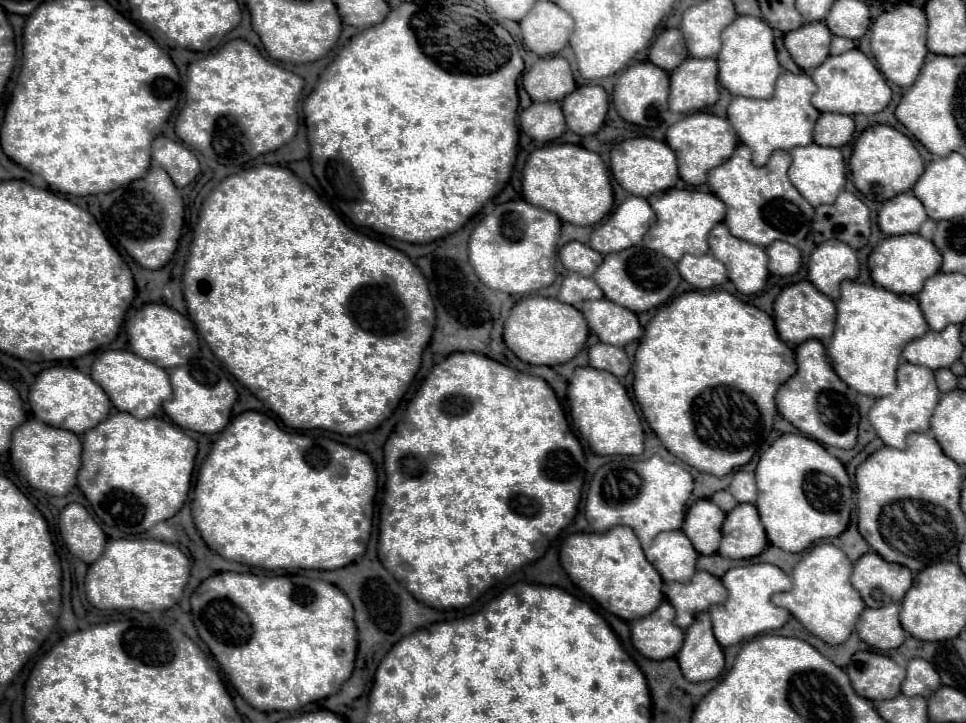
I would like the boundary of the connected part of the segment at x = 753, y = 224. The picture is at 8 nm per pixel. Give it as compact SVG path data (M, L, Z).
M739 144L725 164L709 172L707 184L711 192L727 206L725 224L733 236L757 246L769 246L775 240L797 244L807 236L813 220L813 206L789 182L789 164L791 154L781 150L773 152L769 162L759 168L747 160L747 146Z

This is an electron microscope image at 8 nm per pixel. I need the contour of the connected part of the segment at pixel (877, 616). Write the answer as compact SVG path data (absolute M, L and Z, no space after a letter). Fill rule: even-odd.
M899 604L865 608L857 620L857 634L877 650L899 648L905 640L905 630L899 622Z

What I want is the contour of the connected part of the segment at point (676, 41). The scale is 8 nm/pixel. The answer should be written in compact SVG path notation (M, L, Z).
M665 28L649 48L649 62L665 68L667 72L675 70L687 56L685 38L677 28Z

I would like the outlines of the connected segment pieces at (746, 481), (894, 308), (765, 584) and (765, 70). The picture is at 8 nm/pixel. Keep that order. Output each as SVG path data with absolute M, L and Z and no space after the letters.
M737 470L733 474L733 480L729 484L729 492L739 500L739 502L755 502L757 496L757 488L755 488L755 476L745 472L745 470Z
M845 280L841 284L841 298L837 300L837 320L835 320L835 332L831 336L831 342L827 344L827 358L833 366L833 370L849 384L849 388L857 390L859 394L881 398L889 396L895 388L895 370L901 360L901 352L909 340L915 340L917 336L923 336L929 330L923 312L913 296L899 296L895 292L889 292L881 286L867 286L859 282Z
M773 564L737 566L737 568L727 570L721 582L725 584L729 596L723 604L715 604L713 608L709 608L709 616L713 622L713 634L717 636L717 642L723 648L739 644L741 640L753 638L757 634L777 630L787 622L789 612L785 608L771 604L771 596L775 592L785 592L791 588L789 576L779 566L773 566Z
M737 16L725 32L721 32L721 52L715 56L719 62L719 82L733 96L745 98L769 98L773 96L773 86L781 74L775 52L775 32L773 28L757 16Z

